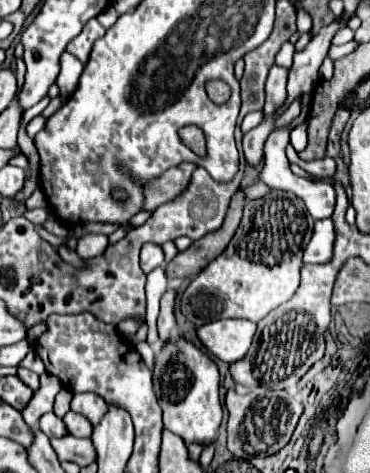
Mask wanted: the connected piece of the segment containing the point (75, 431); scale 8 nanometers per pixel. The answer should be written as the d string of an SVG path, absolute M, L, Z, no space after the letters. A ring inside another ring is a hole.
M67 412L65 418L65 428L71 436L77 436L77 438L91 438L91 432L93 432L93 426L89 424L89 420L85 420L81 414L77 412Z

